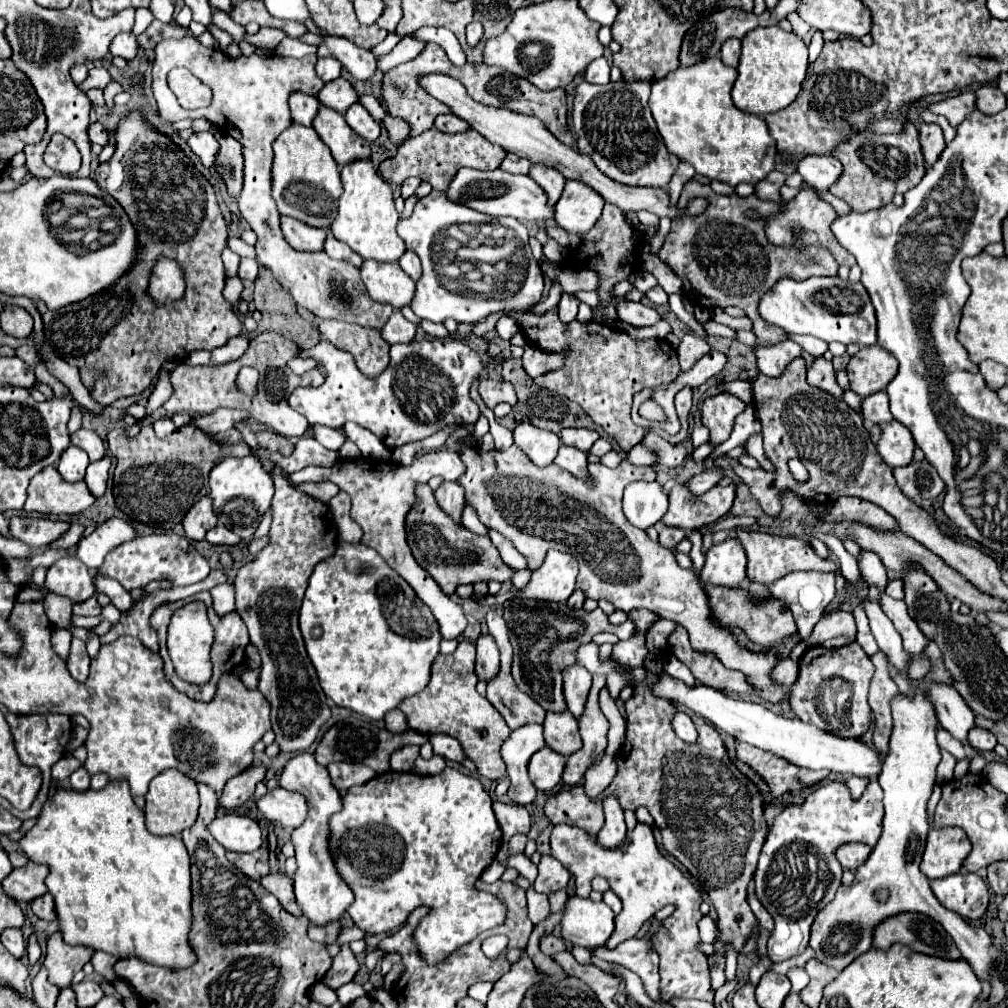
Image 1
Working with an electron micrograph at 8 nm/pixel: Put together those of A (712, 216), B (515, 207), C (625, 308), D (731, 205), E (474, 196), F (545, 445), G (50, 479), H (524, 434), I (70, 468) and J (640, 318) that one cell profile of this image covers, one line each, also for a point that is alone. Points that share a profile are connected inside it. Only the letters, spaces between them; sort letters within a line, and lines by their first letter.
A D
B E
C J
F H
G
I

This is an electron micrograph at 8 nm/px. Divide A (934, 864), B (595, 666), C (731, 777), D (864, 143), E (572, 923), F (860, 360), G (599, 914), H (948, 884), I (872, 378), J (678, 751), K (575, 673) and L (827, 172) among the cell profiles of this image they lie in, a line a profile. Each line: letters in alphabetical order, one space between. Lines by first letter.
A
B
C J
D
E G
F I
H
K
L

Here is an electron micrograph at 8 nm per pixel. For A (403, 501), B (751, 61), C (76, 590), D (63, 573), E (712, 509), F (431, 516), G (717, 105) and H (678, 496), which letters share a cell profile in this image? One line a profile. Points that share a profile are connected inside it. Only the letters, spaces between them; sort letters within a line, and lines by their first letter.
A
B
C D
E H
F
G

